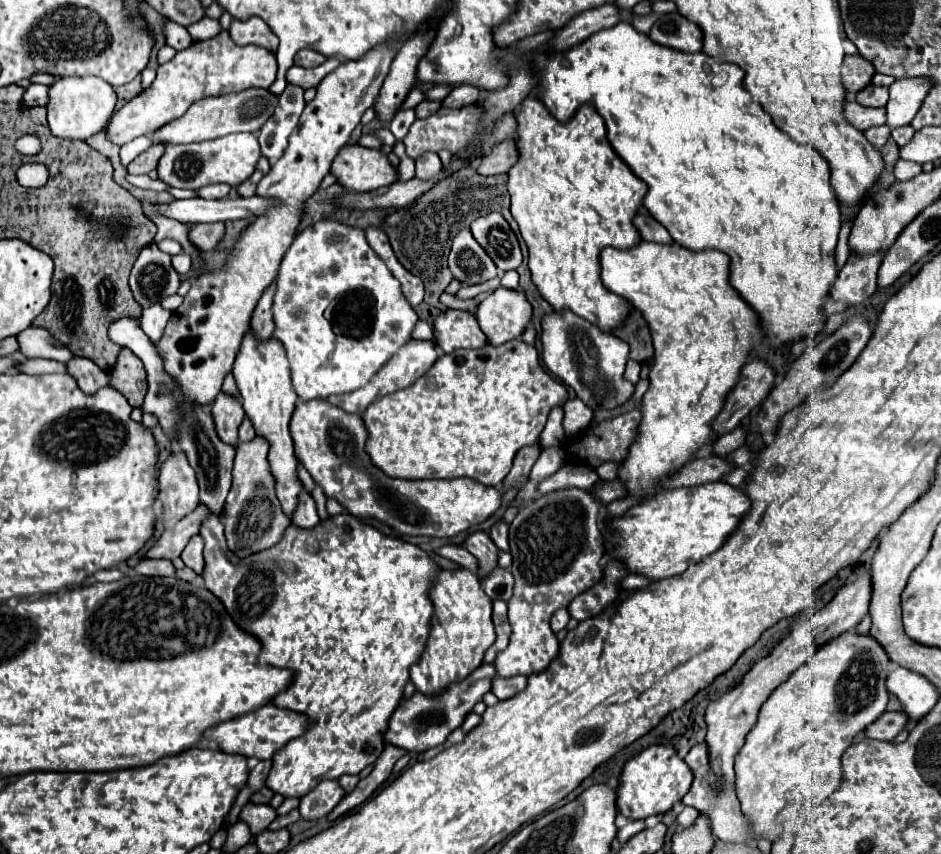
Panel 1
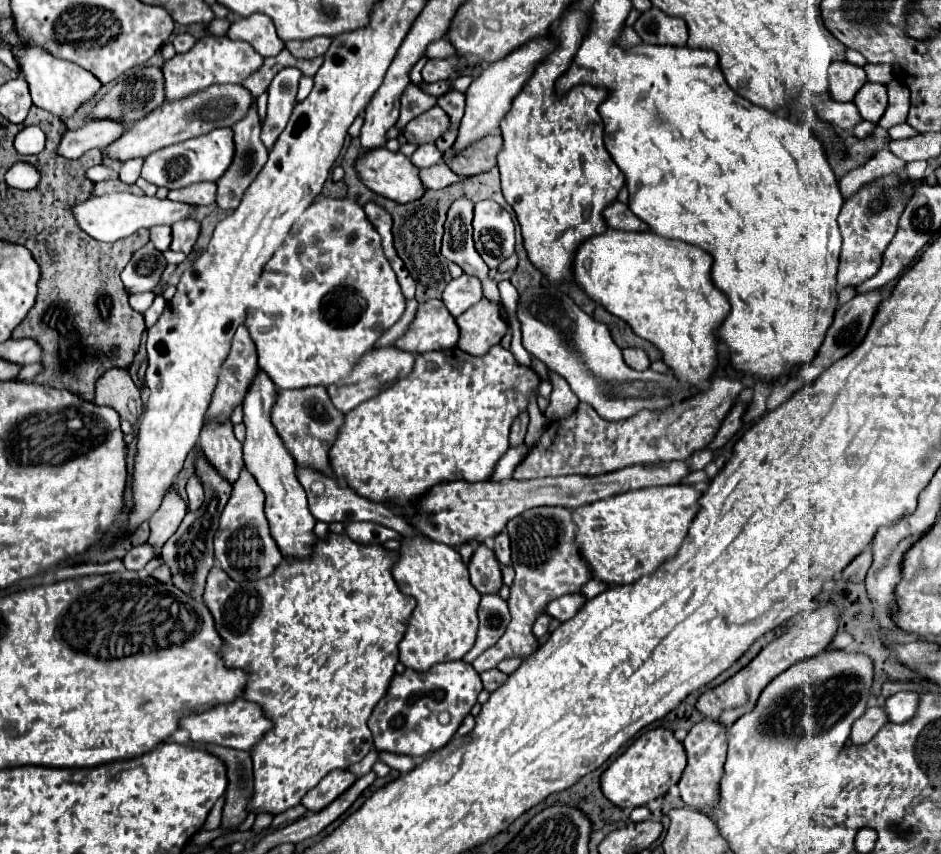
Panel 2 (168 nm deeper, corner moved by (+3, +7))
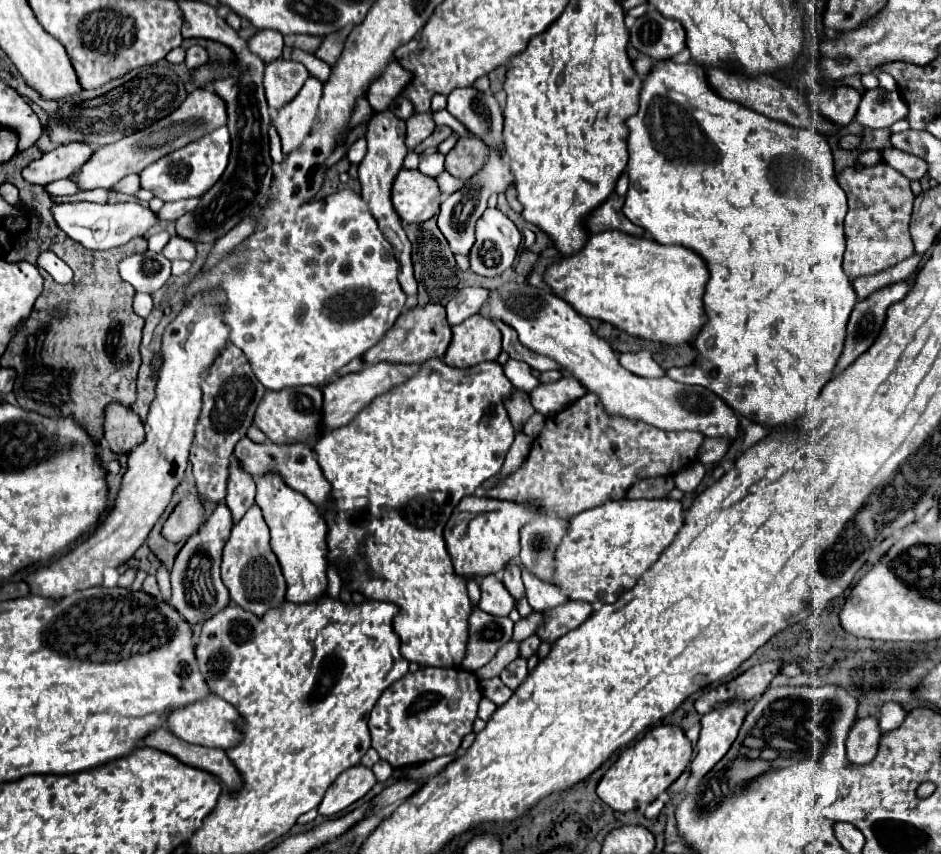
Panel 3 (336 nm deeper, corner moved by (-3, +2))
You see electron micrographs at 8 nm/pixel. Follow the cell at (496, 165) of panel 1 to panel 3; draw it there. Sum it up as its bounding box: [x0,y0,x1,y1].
[446,137,488,181]

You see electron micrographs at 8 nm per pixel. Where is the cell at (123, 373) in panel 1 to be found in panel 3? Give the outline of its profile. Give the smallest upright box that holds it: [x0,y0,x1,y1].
[104,401,144,453]

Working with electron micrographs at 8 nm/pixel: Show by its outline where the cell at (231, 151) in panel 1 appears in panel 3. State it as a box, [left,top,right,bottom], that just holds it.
[140,127,230,201]

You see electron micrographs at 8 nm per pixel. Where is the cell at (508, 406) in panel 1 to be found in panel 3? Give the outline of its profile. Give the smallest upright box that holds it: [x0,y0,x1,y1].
[314,359,514,667]

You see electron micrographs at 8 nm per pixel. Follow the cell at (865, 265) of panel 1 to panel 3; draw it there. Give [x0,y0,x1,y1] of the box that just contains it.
[838,163,914,279]

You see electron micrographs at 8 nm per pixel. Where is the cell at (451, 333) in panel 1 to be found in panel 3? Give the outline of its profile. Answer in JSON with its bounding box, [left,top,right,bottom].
[364,303,452,363]

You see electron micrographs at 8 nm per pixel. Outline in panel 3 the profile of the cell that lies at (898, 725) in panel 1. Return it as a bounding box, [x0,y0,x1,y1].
[846,717,880,765]

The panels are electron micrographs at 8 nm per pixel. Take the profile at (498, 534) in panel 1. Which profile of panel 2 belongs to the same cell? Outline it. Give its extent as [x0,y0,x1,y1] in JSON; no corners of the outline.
[494,532,510,566]

